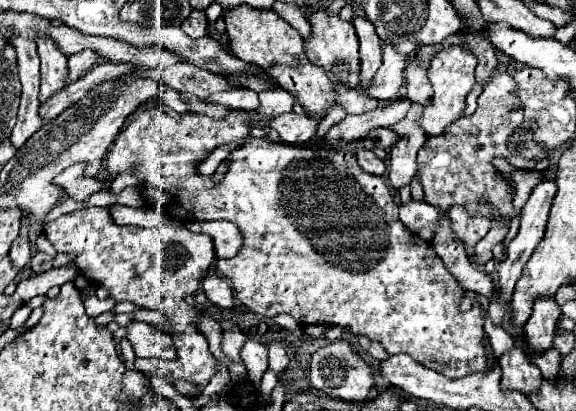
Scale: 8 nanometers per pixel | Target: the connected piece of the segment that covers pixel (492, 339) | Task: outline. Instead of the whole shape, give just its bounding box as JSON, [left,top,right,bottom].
[485,316,515,358]

